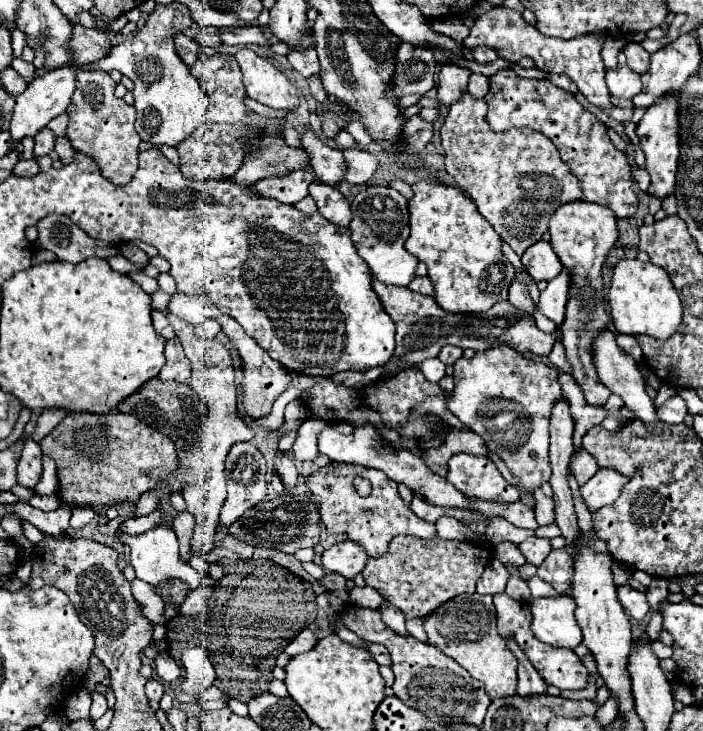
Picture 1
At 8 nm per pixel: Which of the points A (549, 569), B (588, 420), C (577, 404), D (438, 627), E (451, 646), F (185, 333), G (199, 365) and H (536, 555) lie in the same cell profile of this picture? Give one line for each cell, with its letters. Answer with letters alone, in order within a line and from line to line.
A
B C
D E
F G
H

